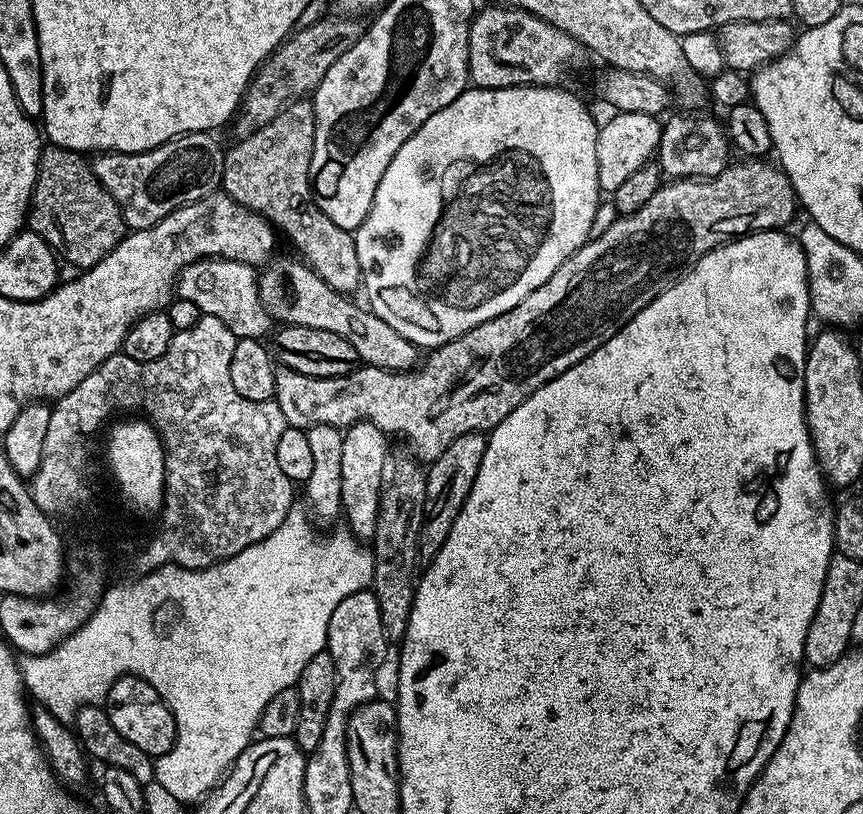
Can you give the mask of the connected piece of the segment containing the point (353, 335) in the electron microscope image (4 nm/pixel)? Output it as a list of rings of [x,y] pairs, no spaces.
[[[273,259],[259,273],[260,297],[271,312],[273,321],[281,325],[297,324],[314,326],[314,330],[330,330],[330,334],[346,338],[346,342],[358,350],[361,365],[369,368],[411,372],[421,363],[422,352],[414,342],[402,338],[394,326],[382,322],[382,318],[378,318],[378,314],[374,314],[371,308],[363,303],[355,304],[345,293],[326,286],[326,282],[318,278],[313,268],[296,260]]]

